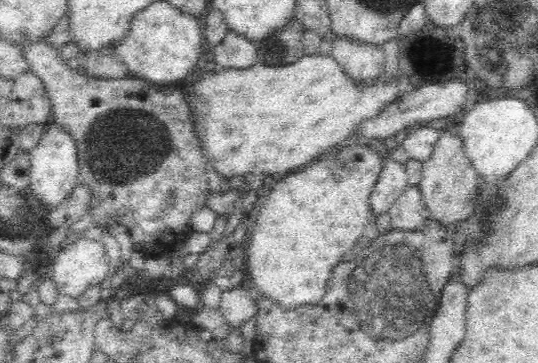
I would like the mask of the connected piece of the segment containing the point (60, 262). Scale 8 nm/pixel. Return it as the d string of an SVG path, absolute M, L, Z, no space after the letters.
M80 237L58 253L52 267L53 287L59 295L77 299L87 288L104 283L109 268L103 243Z

